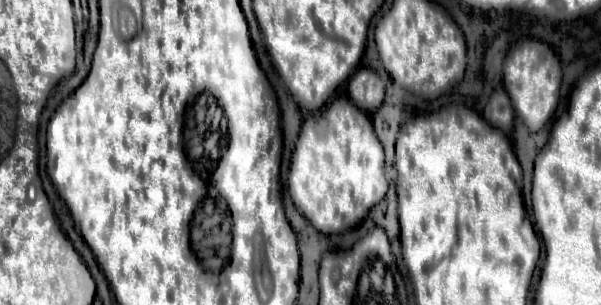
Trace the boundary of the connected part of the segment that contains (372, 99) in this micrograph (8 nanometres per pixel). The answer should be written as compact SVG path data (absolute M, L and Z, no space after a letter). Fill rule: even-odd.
M360 68L348 80L348 98L364 114L372 116L384 102L384 82L370 68Z

